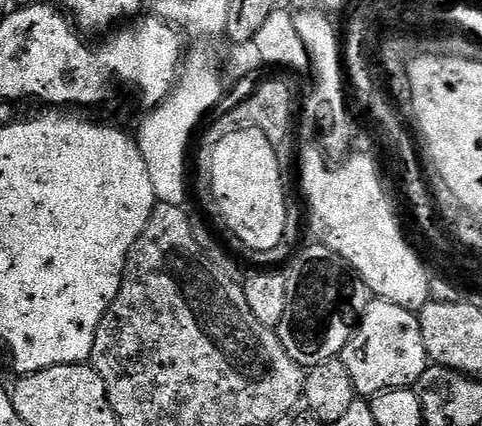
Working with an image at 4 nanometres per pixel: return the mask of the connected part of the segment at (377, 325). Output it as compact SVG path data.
M372 298L363 311L362 319L351 332L351 339L345 345L341 358L360 396L374 397L398 387L414 388L421 373L425 373L429 366L418 314L384 299Z

